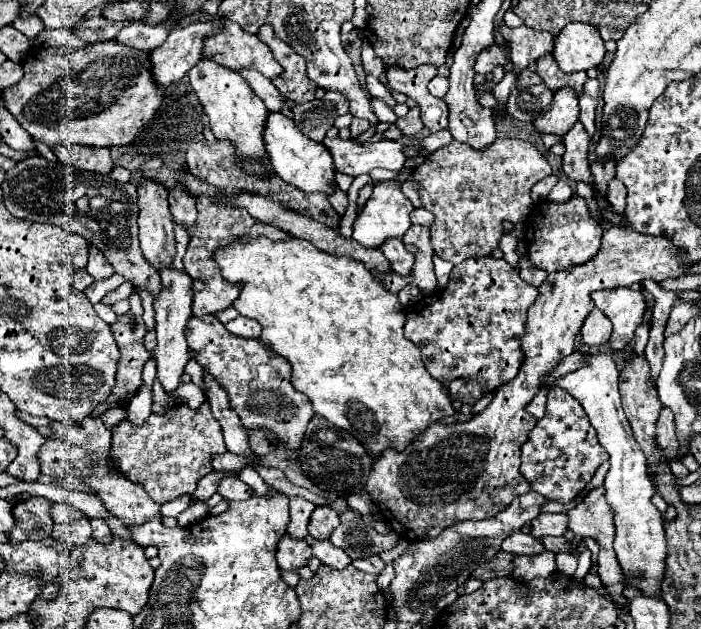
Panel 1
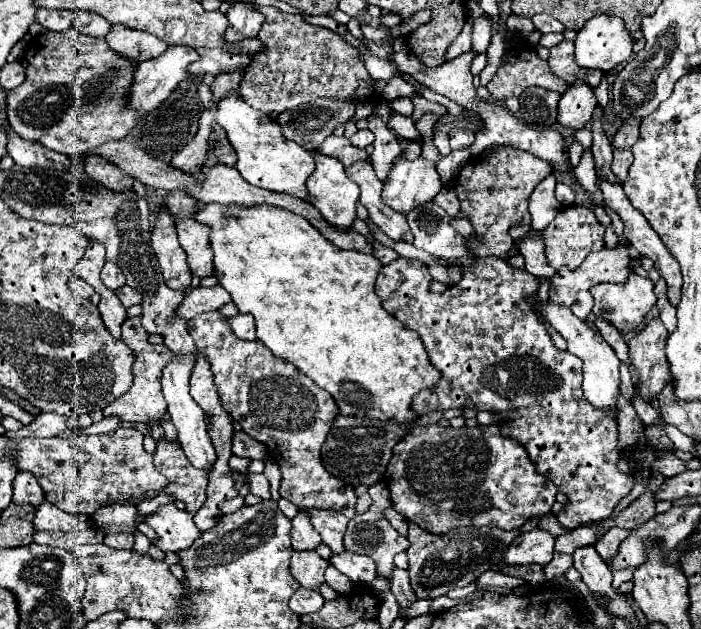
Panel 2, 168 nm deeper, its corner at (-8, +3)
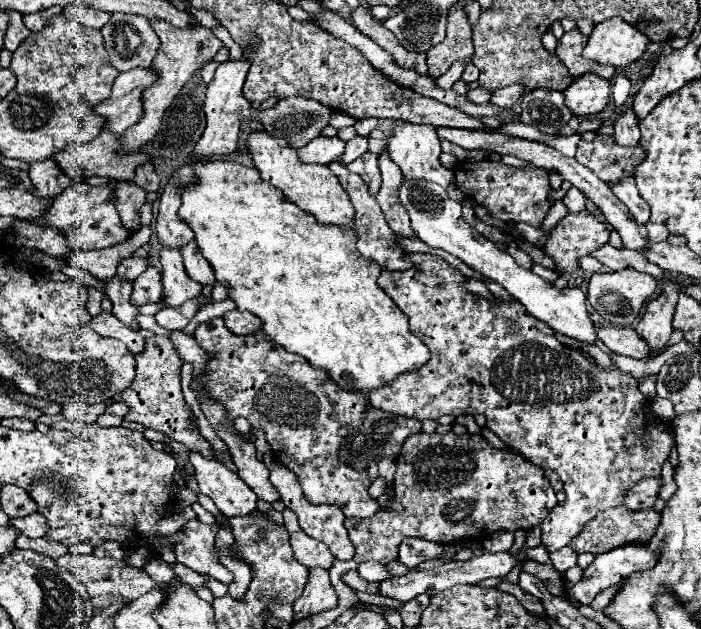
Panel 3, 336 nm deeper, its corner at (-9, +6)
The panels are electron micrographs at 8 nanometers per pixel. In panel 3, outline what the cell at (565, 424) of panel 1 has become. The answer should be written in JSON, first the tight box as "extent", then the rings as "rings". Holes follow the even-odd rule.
{"extent":[370,253,674,551],"rings":[[[406,253],[404,261],[408,261],[412,267],[408,267],[404,271],[394,271],[394,273],[382,271],[382,275],[378,277],[378,285],[402,309],[402,313],[410,319],[410,329],[414,331],[414,335],[422,343],[426,343],[430,347],[430,361],[422,369],[412,371],[412,373],[402,373],[396,381],[392,381],[392,385],[386,385],[384,389],[372,393],[372,397],[370,397],[370,405],[372,407],[384,409],[384,411],[390,411],[390,413],[396,413],[396,415],[412,417],[412,419],[418,419],[418,421],[438,419],[440,415],[446,415],[446,413],[454,415],[454,417],[464,415],[464,413],[468,413],[468,415],[482,413],[482,415],[486,415],[488,429],[492,429],[506,445],[510,445],[516,451],[520,451],[536,467],[552,469],[564,483],[566,501],[558,503],[552,509],[552,513],[548,513],[548,517],[542,523],[542,543],[546,545],[548,551],[556,551],[556,549],[566,547],[572,541],[572,537],[576,537],[576,533],[580,533],[580,529],[590,519],[594,519],[600,511],[606,511],[606,509],[622,505],[624,499],[626,499],[626,491],[630,487],[634,487],[636,483],[640,483],[642,479],[646,479],[646,477],[660,477],[662,463],[666,461],[666,457],[670,455],[670,451],[674,447],[674,433],[672,433],[672,429],[670,431],[666,429],[662,419],[654,417],[654,413],[648,407],[648,399],[638,391],[638,383],[636,383],[636,379],[632,375],[628,375],[628,373],[620,371],[620,369],[604,371],[602,367],[592,365],[580,351],[574,351],[574,349],[570,349],[570,355],[568,355],[568,349],[556,339],[552,329],[548,329],[548,325],[544,325],[544,321],[536,321],[532,315],[524,313],[524,305],[520,305],[520,301],[516,301],[516,299],[506,301],[506,299],[486,299],[486,297],[480,297],[480,301],[476,301],[476,307],[464,307],[466,299],[472,297],[462,287],[464,275],[460,271],[456,271],[452,265],[448,265],[444,259],[440,259],[436,255],[428,255],[428,253]]]}

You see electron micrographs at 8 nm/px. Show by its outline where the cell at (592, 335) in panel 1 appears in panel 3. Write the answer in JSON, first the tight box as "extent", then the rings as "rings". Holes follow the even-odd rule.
{"extent":[598,325,648,359],"rings":[[[600,325],[598,339],[618,355],[626,355],[632,359],[648,357],[648,345],[644,345],[644,341],[640,341],[640,337],[636,337],[636,331],[630,327]]]}

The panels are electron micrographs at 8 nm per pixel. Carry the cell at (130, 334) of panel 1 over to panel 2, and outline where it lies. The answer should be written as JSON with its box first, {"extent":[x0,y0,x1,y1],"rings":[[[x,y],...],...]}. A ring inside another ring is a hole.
{"extent":[103,316,173,424],"rings":[[[141,316],[137,318],[127,318],[123,322],[123,336],[121,340],[129,344],[129,348],[135,354],[135,364],[133,364],[133,386],[119,396],[119,400],[113,400],[111,404],[107,404],[107,408],[103,410],[105,416],[119,416],[121,420],[129,420],[129,422],[143,422],[143,424],[161,424],[167,412],[167,402],[163,400],[161,394],[161,374],[163,368],[167,366],[167,360],[173,356],[169,352],[167,346],[153,346],[147,342],[147,330],[141,326]]]}

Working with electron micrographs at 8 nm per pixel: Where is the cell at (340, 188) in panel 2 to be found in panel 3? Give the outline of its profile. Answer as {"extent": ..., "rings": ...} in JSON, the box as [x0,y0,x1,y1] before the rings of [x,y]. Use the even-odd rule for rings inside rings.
{"extent":[328,161,408,271],"rings":[[[332,161],[328,163],[328,169],[338,177],[340,185],[344,187],[344,191],[348,193],[350,201],[352,201],[352,207],[354,207],[354,219],[352,219],[352,231],[356,235],[356,247],[358,251],[372,259],[374,263],[378,263],[384,271],[402,271],[402,269],[408,269],[408,263],[402,261],[402,255],[404,255],[404,249],[398,245],[398,241],[394,239],[394,231],[388,227],[388,223],[384,221],[384,215],[382,215],[382,209],[380,205],[376,203],[374,197],[370,197],[364,181],[360,179],[360,175],[356,173],[350,173],[342,163],[338,161]]]}

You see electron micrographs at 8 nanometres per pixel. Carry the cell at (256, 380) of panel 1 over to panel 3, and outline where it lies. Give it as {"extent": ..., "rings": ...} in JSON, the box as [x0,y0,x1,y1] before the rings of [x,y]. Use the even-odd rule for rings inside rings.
{"extent":[194,317,378,519],"rings":[[[222,317],[210,319],[206,323],[200,323],[194,331],[194,339],[210,357],[208,365],[208,389],[214,399],[218,399],[226,409],[228,415],[234,419],[238,415],[246,417],[252,427],[262,429],[266,435],[266,441],[272,447],[272,455],[288,467],[296,477],[304,491],[304,497],[312,503],[330,503],[338,505],[348,519],[370,519],[378,509],[378,501],[368,495],[370,479],[366,473],[356,473],[354,469],[348,469],[348,465],[338,461],[338,445],[342,437],[348,435],[350,429],[360,425],[364,419],[364,409],[368,409],[368,403],[364,397],[356,397],[352,393],[340,391],[320,369],[308,367],[304,357],[286,351],[280,345],[272,345],[272,341],[264,339],[264,333],[258,331],[254,335],[234,335],[222,321]]]}

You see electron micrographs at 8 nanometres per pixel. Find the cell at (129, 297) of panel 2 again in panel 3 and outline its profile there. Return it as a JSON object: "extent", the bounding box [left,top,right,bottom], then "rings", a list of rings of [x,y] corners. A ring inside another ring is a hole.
{"extent":[130,267,162,307],"rings":[[[148,267],[136,281],[132,289],[130,303],[134,307],[146,305],[146,303],[156,303],[162,295],[162,283],[160,283],[160,271],[156,267]]]}

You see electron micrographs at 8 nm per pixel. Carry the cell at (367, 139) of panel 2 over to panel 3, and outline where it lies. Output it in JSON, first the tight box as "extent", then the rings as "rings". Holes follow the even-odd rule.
{"extent":[340,135,368,165],"rings":[[[356,135],[354,139],[350,139],[346,143],[346,149],[344,149],[344,157],[340,159],[344,165],[358,159],[360,155],[364,155],[368,151],[368,137],[362,137],[362,135]]]}

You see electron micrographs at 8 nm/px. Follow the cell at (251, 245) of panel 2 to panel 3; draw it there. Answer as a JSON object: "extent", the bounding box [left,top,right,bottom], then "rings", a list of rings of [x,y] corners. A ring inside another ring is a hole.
{"extent":[178,161,430,397],"rings":[[[208,161],[208,163],[196,163],[196,185],[186,189],[182,193],[182,205],[178,215],[192,227],[196,235],[196,243],[202,251],[202,255],[210,261],[218,283],[222,283],[228,289],[228,297],[234,299],[240,311],[250,311],[256,317],[262,319],[262,331],[268,341],[284,347],[286,351],[292,351],[296,355],[302,355],[314,369],[322,369],[332,383],[336,383],[340,389],[346,389],[350,393],[360,393],[362,397],[370,397],[372,391],[388,385],[402,373],[410,373],[414,369],[420,369],[430,361],[430,351],[420,339],[416,339],[408,327],[408,317],[394,305],[394,301],[378,287],[376,279],[382,273],[382,269],[374,263],[364,259],[360,253],[356,253],[356,245],[352,245],[352,231],[346,227],[336,227],[336,225],[320,225],[310,213],[304,213],[300,207],[294,203],[288,203],[282,193],[272,187],[264,185],[260,175],[256,173],[254,167],[244,167],[238,163],[224,163],[224,161]]]}

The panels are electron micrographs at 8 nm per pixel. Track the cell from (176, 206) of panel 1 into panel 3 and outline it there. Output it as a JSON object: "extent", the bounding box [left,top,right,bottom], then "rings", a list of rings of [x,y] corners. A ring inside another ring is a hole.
{"extent":[182,239,216,285],"rings":[[[192,239],[188,245],[184,245],[182,249],[182,257],[184,257],[184,267],[186,267],[186,273],[190,275],[190,279],[202,283],[202,285],[212,285],[216,279],[214,279],[214,271],[210,267],[210,263],[202,257],[196,241]]]}

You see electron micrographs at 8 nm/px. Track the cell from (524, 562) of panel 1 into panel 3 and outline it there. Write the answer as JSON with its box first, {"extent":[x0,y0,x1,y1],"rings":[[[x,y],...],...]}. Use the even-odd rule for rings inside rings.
{"extent":[550,547,578,573],"rings":[[[562,547],[562,549],[558,549],[558,551],[552,551],[550,557],[552,557],[554,569],[560,571],[560,573],[564,573],[564,571],[568,571],[570,567],[576,565],[576,557],[578,557],[578,555],[576,555],[570,547]]]}

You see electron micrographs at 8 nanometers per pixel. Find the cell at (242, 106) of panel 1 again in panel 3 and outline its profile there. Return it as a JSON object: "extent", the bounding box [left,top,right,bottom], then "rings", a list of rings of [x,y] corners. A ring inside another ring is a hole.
{"extent":[246,131,352,227],"rings":[[[250,131],[246,139],[246,149],[254,161],[254,167],[260,173],[260,179],[280,189],[288,201],[296,203],[302,211],[312,213],[322,225],[352,227],[352,205],[348,201],[348,195],[338,185],[336,175],[326,165],[300,161],[298,151],[290,147],[288,141],[276,139],[266,131]]]}

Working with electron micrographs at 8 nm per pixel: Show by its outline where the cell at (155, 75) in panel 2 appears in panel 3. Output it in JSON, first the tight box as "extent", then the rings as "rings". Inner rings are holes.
{"extent":[96,69,156,133],"rings":[[[130,69],[116,77],[112,87],[112,97],[96,107],[96,113],[108,117],[108,127],[114,133],[124,133],[136,125],[142,117],[142,95],[144,89],[156,81],[156,71],[152,69]]]}

